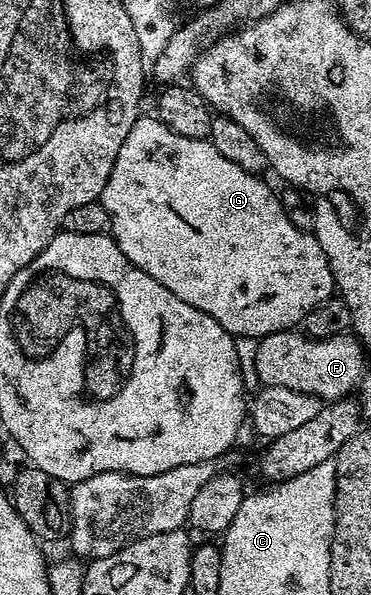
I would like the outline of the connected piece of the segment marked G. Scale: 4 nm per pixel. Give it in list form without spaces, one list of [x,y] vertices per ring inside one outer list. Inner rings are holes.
[[[140,115],[133,123],[133,127],[125,135],[125,143],[121,143],[121,151],[117,151],[115,162],[111,168],[109,179],[105,183],[101,194],[101,203],[105,211],[111,217],[110,236],[114,237],[123,252],[130,261],[141,271],[145,271],[157,283],[161,283],[173,295],[180,297],[185,303],[189,303],[213,315],[217,323],[221,323],[231,336],[236,339],[252,337],[258,339],[267,337],[270,333],[276,333],[282,329],[289,329],[299,324],[312,313],[321,303],[325,303],[336,292],[335,277],[331,274],[331,268],[327,262],[325,251],[321,251],[319,240],[308,230],[298,229],[295,224],[285,215],[282,205],[279,204],[278,196],[266,185],[265,182],[254,173],[246,173],[237,163],[229,163],[225,155],[221,155],[211,146],[210,140],[189,139],[185,135],[177,135],[177,131],[170,129],[158,116]]]

